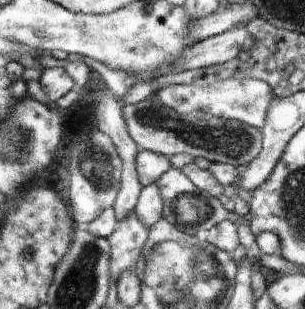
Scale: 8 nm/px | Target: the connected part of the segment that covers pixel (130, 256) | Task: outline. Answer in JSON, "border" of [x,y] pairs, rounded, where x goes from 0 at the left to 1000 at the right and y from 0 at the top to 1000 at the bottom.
{"border":[[[443,686],[384,718],[377,744],[351,770],[361,790],[361,900],[384,913],[410,877],[443,874],[485,751]]]}

